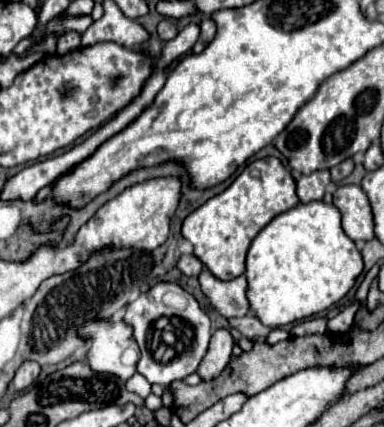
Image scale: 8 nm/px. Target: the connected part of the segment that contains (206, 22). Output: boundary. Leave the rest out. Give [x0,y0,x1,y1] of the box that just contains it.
[193,18,217,54]

